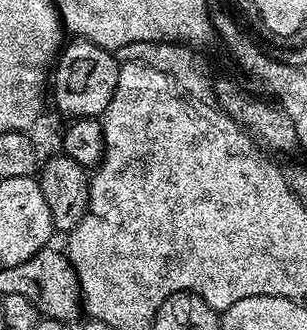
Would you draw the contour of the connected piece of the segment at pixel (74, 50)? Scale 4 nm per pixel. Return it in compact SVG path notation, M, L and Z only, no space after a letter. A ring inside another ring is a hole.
M74 37L69 41L64 43L55 59L55 69L51 74L51 98L53 94L58 112L66 114L66 119L100 119L107 104L111 104L111 96L115 96L121 64L112 49L88 42L85 38Z

